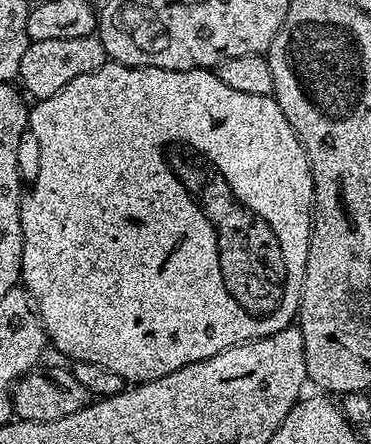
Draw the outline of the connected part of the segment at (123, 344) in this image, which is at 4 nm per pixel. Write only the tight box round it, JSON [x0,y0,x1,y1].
[20,60,314,384]

